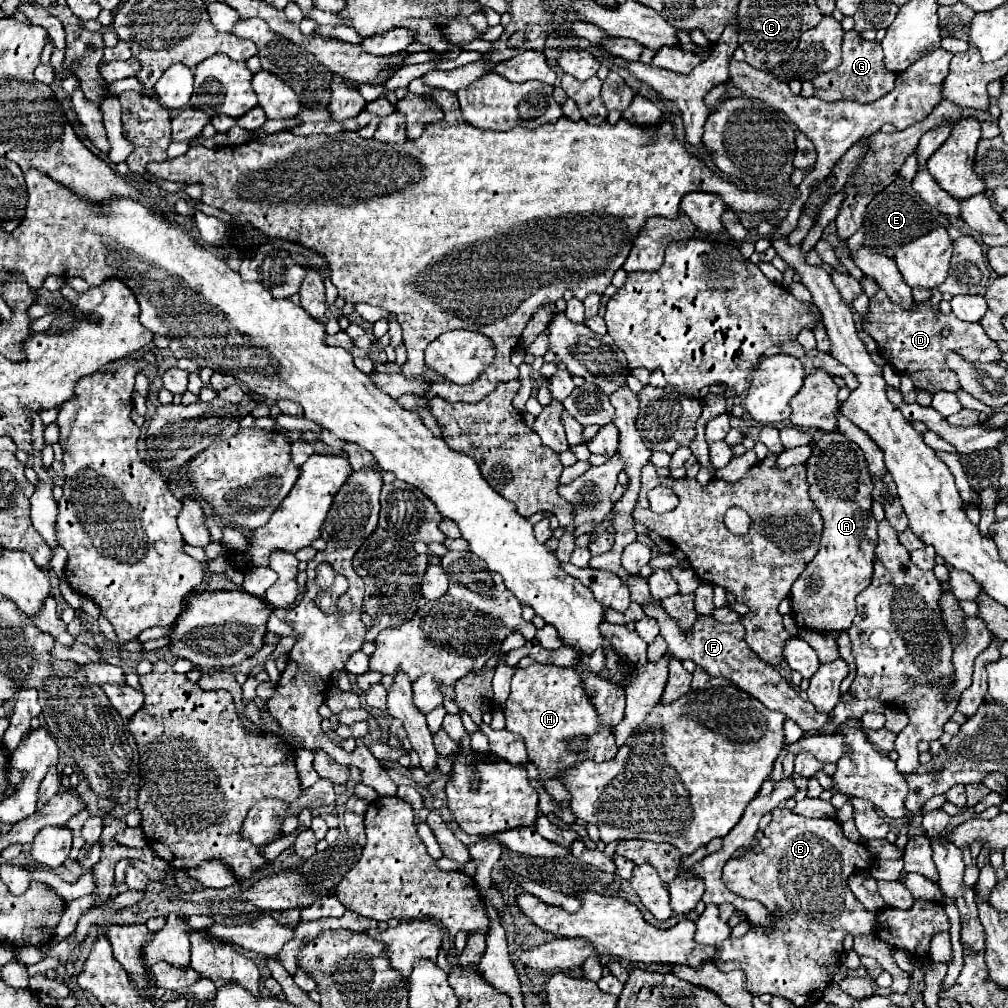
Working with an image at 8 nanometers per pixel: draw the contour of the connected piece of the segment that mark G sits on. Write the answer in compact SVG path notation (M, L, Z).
M849 30L843 40L843 54L841 54L841 66L837 66L831 72L819 74L813 80L815 94L821 100L853 100L859 104L869 104L879 100L881 96L889 94L895 86L895 74L887 72L883 68L883 52L879 42L867 42L861 38L859 32Z

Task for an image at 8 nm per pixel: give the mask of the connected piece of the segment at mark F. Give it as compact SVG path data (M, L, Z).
M651 602L651 604L643 604L641 608L643 608L643 612L647 616L651 616L651 618L655 618L659 622L661 636L665 638L665 642L669 646L669 652L673 656L677 656L679 660L685 660L685 658L693 660L697 666L701 666L711 676L729 678L737 688L741 688L747 694L751 694L753 698L761 700L767 708L779 710L787 718L795 720L805 732L821 732L823 730L829 716L819 714L809 700L803 702L801 696L797 694L797 690L773 666L759 660L755 656L755 652L751 652L747 648L747 644L745 644L745 628L739 622L721 624L713 616L699 616L697 622L693 624L693 632L685 632L683 628L677 626L677 622L673 618L667 616L667 612L661 608L661 604Z

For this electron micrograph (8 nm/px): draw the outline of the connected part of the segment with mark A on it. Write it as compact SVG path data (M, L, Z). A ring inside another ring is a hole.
M837 430L825 432L817 440L813 450L815 450L813 456L807 460L807 480L811 484L809 494L823 516L825 528L821 534L821 546L817 556L805 566L801 576L791 586L791 604L793 604L795 622L799 628L807 628L815 632L841 632L851 628L851 622L855 618L855 596L871 584L871 576L873 576L873 554L877 544L877 520L871 514L873 484L867 472L863 450L857 444L849 442Z

